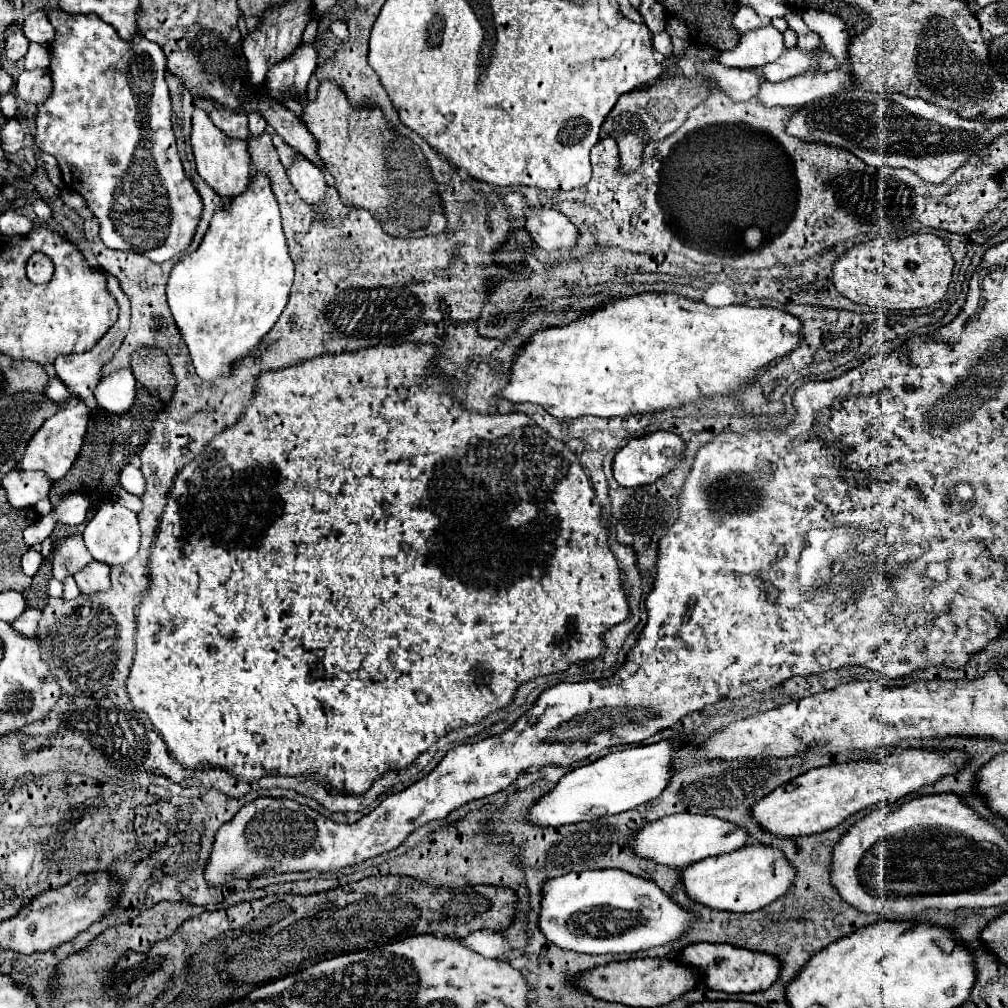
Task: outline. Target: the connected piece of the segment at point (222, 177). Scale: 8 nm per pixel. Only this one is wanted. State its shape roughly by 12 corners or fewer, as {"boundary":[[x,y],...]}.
{"boundary":[[203,110],[191,146],[199,176],[235,198],[251,182],[245,140],[225,136]]}

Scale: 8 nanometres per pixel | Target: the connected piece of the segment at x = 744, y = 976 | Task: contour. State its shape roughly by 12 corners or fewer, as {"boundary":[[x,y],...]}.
{"boundary":[[693,944],[677,958],[707,988],[767,990],[781,974],[773,954]]}

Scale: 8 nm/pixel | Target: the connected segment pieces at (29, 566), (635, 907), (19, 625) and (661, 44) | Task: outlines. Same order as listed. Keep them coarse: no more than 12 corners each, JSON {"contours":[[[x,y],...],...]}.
{"contours":[[[29,548],[23,554],[21,566],[27,576],[35,576],[43,556]],[[625,870],[543,884],[539,926],[567,950],[635,954],[693,910]],[[27,608],[11,626],[21,634],[37,632],[41,610]],[[664,30],[653,36],[653,48],[665,57],[672,53],[670,35]]]}

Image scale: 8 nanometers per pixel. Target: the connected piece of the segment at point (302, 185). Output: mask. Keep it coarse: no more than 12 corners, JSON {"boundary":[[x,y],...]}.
{"boundary":[[297,154],[287,176],[317,210],[327,194],[321,168]]}

